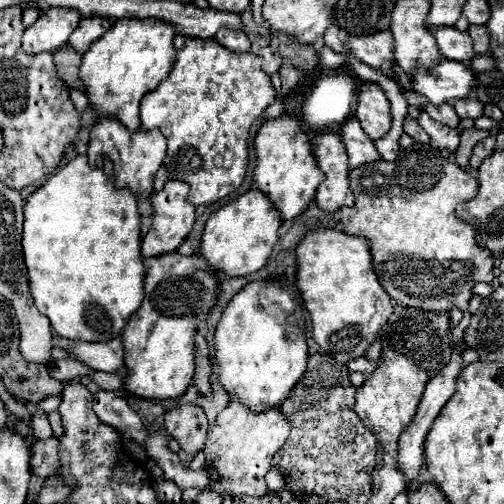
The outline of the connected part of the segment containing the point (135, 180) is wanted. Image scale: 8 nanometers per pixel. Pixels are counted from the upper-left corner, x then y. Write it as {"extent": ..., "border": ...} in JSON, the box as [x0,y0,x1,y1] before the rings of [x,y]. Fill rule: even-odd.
{"extent":[88,117,166,195],"border":[[[98,117],[90,129],[90,143],[88,143],[90,165],[102,167],[102,155],[106,155],[114,163],[116,187],[130,187],[136,195],[150,195],[154,175],[160,169],[166,155],[166,139],[162,131],[156,129],[148,131],[140,127],[138,131],[128,131],[118,119]]]}

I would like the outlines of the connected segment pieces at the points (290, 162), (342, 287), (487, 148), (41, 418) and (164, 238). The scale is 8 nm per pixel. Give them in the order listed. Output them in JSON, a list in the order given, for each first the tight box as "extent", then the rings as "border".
[{"extent":[254,115,324,221],"border":[[[280,115],[272,121],[264,121],[264,125],[256,133],[254,147],[258,159],[254,171],[256,187],[272,199],[276,209],[282,213],[282,221],[290,221],[298,217],[314,199],[318,185],[324,181],[324,173],[316,163],[310,137],[302,129],[300,119],[296,115]]]},{"extent":[296,227,394,363],"border":[[[320,227],[300,241],[296,253],[296,285],[310,313],[312,337],[320,349],[340,363],[364,355],[394,311],[392,299],[388,299],[388,293],[380,287],[378,275],[372,271],[368,239]]]},{"extent":[470,137,496,169],"border":[[[486,137],[484,141],[476,143],[476,147],[474,147],[474,151],[472,151],[472,157],[470,157],[470,167],[472,167],[472,169],[478,169],[480,163],[482,163],[488,155],[494,153],[494,143],[496,143],[494,137]]]},{"extent":[32,411,52,441],"border":[[[36,411],[32,415],[32,429],[34,429],[34,435],[44,441],[44,439],[50,439],[52,437],[52,427],[48,423],[48,415],[44,411]]]},{"extent":[142,181,196,257],"border":[[[168,181],[162,191],[154,193],[152,205],[154,205],[154,217],[152,217],[152,227],[142,239],[142,257],[156,257],[162,253],[176,251],[180,243],[188,237],[192,231],[192,225],[196,221],[194,215],[194,205],[188,201],[188,183],[184,181]]]}]

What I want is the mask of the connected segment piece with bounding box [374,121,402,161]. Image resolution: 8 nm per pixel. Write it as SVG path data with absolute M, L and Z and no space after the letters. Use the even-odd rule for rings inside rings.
M402 121L400 123L394 123L392 129L388 131L388 135L384 135L382 139L376 139L376 149L380 151L382 159L386 161L392 161L394 157L398 157L398 151L400 151L400 145L398 145L398 137L402 135Z

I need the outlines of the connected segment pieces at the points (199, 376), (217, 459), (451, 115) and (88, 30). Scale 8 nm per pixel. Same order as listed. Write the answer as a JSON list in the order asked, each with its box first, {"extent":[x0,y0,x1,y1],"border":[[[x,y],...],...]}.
[{"extent":[194,335,212,397],"border":[[[196,335],[196,373],[194,373],[194,385],[204,397],[212,397],[212,363],[210,363],[210,345],[202,335]]]},{"extent":[204,401,290,495],"border":[[[230,401],[228,407],[218,413],[216,425],[210,427],[208,439],[204,445],[206,471],[208,477],[218,481],[228,495],[264,495],[266,481],[264,475],[270,469],[274,453],[284,445],[290,435],[288,417],[280,411],[280,405],[256,413],[250,407],[244,407],[240,401]]]},{"extent":[424,103,460,127],"border":[[[428,103],[424,109],[428,111],[428,115],[432,115],[432,119],[436,119],[448,127],[458,127],[460,119],[450,103],[442,103],[442,107],[432,107],[432,103]]]},{"extent":[68,17,110,53],"border":[[[84,17],[84,19],[80,19],[74,33],[70,35],[68,43],[78,53],[86,53],[88,47],[96,39],[100,39],[100,35],[104,35],[108,31],[108,27],[110,27],[110,21],[106,17]]]}]

